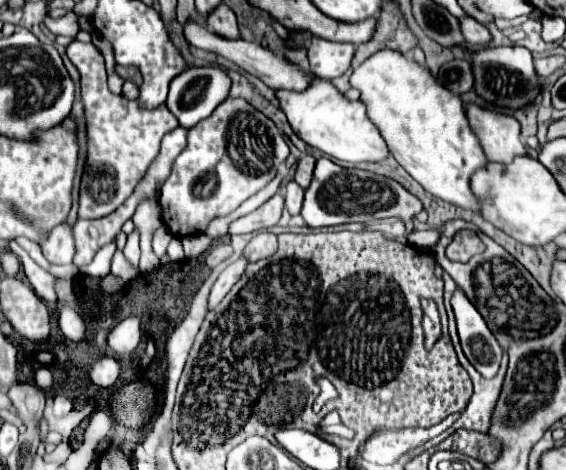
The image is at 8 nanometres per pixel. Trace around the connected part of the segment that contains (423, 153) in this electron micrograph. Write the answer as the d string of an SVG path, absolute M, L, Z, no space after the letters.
M379 50L361 64L353 64L351 86L361 92L367 116L383 134L393 158L429 194L449 204L481 214L481 200L471 192L471 176L489 164L483 146L471 130L459 96L439 86L425 66L395 50Z

